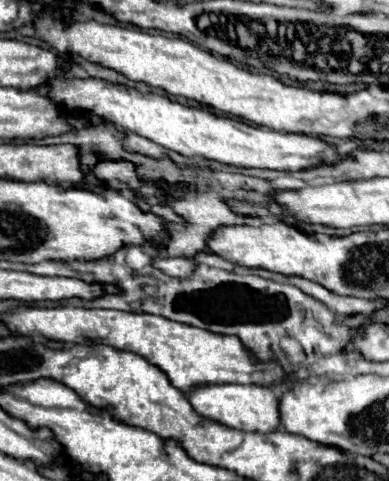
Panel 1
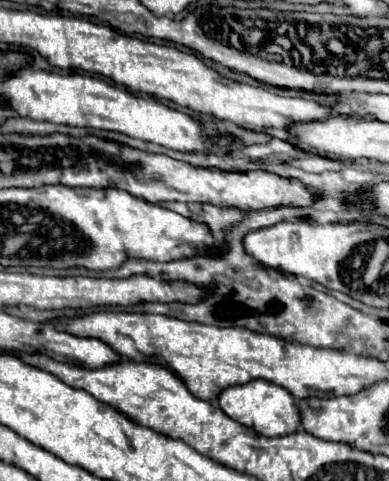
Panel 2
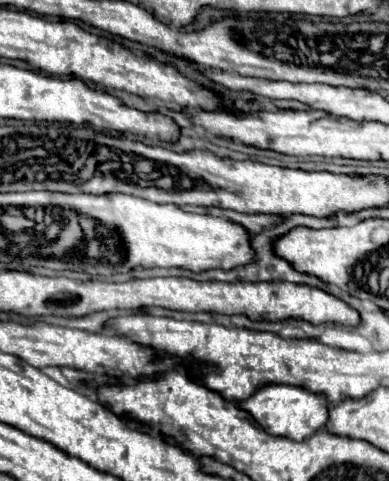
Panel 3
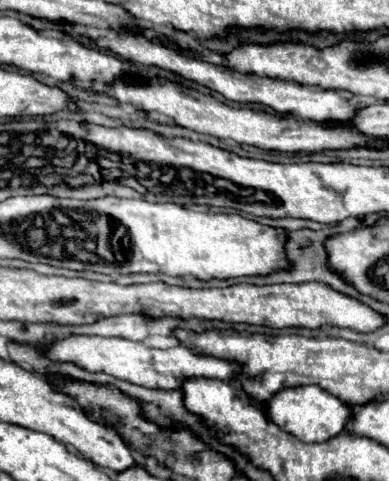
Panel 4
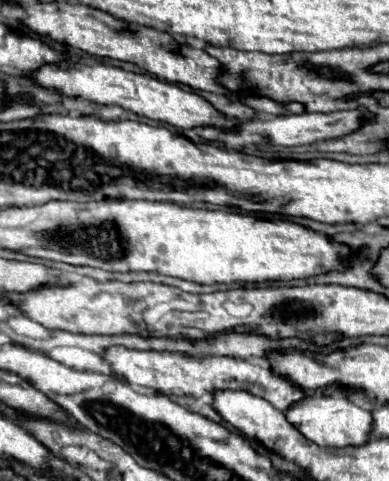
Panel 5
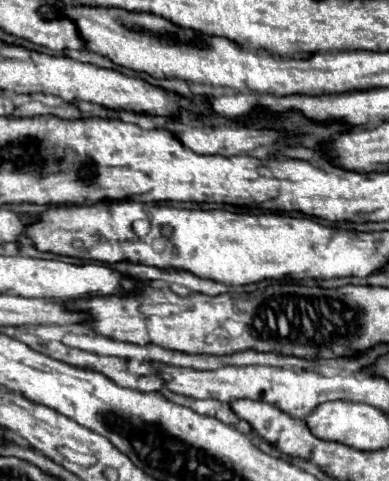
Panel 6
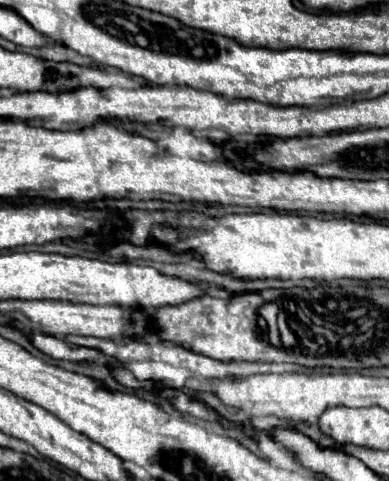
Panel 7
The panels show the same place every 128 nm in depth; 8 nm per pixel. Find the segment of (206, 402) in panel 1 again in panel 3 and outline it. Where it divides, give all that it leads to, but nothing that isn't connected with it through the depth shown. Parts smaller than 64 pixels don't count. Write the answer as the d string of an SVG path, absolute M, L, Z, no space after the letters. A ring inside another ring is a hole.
M286 384L260 386L248 400L240 402L240 408L244 408L268 434L284 436L290 440L304 440L312 436L328 420L328 402L324 396Z

